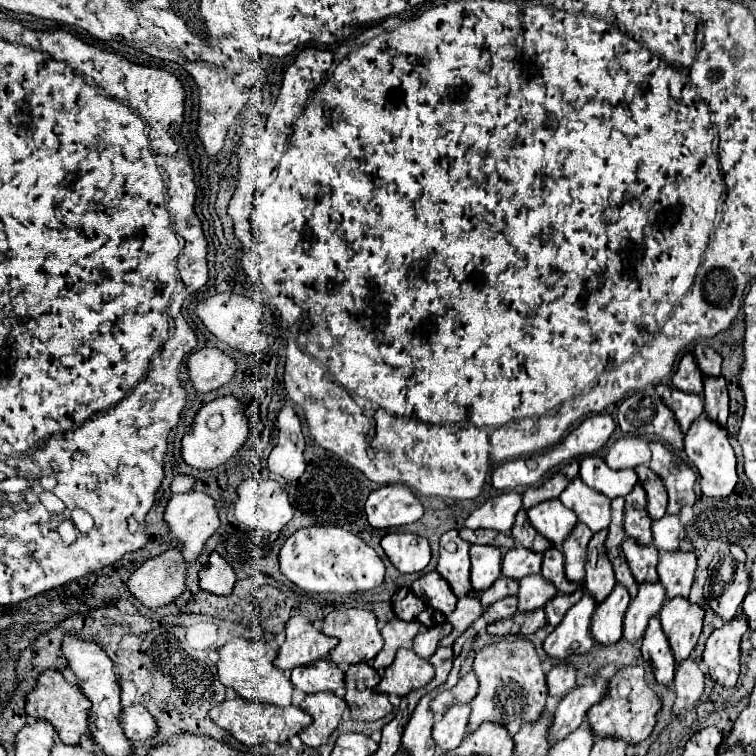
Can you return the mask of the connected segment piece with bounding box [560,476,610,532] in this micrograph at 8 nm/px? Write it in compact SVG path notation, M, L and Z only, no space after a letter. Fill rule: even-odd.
M580 476L568 484L568 488L560 494L560 500L566 508L574 510L578 520L584 522L592 532L600 532L610 524L610 500L608 496L588 488Z

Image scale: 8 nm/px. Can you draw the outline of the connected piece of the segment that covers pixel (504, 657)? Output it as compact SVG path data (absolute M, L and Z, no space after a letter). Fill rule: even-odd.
M518 636L516 640L502 638L500 642L484 646L476 652L474 672L480 680L480 690L470 702L472 714L468 732L474 732L482 722L500 722L506 724L508 732L514 736L514 732L518 732L524 722L536 722L542 716L548 688L540 658L530 640L522 636Z

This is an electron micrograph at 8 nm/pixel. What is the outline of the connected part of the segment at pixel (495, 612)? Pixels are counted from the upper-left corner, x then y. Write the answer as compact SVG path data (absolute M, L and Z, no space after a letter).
M506 596L504 600L498 600L496 604L488 606L480 618L490 618L490 624L496 622L496 620L508 618L516 612L516 600L518 600L516 596Z

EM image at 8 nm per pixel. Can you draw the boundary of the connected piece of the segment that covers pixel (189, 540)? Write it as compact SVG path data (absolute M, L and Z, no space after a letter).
M188 492L188 494L172 494L166 510L164 510L164 522L168 524L168 532L172 540L178 542L178 548L186 562L194 562L204 546L204 542L218 530L220 520L218 512L214 508L214 500L204 492Z

